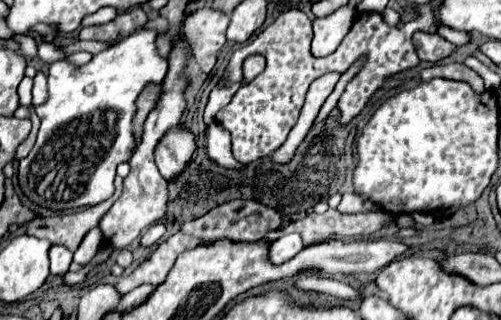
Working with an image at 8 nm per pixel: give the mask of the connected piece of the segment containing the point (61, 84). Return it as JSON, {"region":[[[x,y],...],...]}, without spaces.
{"region":[[[143,29],[125,37],[113,47],[93,55],[87,65],[75,67],[69,65],[65,59],[51,65],[47,83],[49,99],[35,109],[41,119],[37,143],[33,145],[31,153],[19,161],[19,187],[25,197],[29,197],[39,207],[61,211],[91,207],[113,195],[115,169],[119,163],[129,159],[129,153],[135,147],[135,135],[131,127],[131,119],[135,115],[135,99],[149,81],[161,83],[167,73],[167,59],[159,57],[155,37],[157,31]]]}

